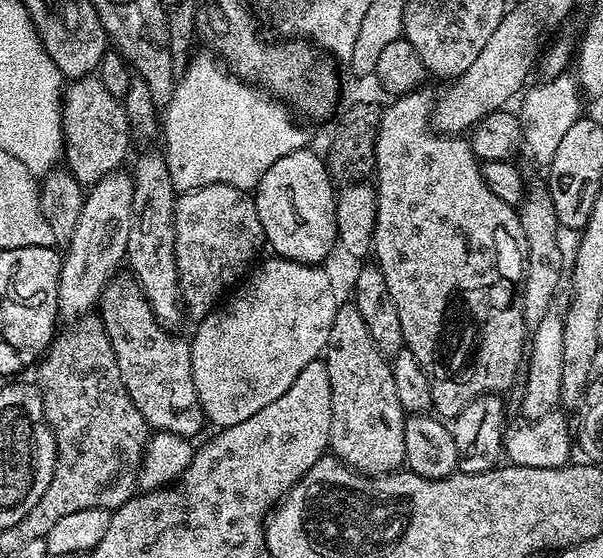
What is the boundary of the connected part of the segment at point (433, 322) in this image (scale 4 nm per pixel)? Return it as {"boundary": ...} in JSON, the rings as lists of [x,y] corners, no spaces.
{"boundary":[[[426,86],[416,88],[413,92],[391,99],[390,105],[382,108],[378,137],[374,143],[372,180],[376,185],[378,201],[376,202],[372,256],[379,270],[384,274],[384,282],[388,282],[388,294],[392,294],[392,302],[396,302],[396,314],[400,317],[400,330],[404,330],[405,351],[414,355],[416,362],[420,362],[420,366],[430,377],[430,402],[433,411],[439,417],[453,418],[478,396],[505,393],[505,388],[513,386],[514,375],[517,374],[518,367],[520,367],[519,372],[523,367],[524,353],[528,348],[528,325],[522,309],[522,283],[526,280],[524,251],[526,240],[516,208],[508,202],[501,201],[485,185],[482,177],[482,164],[470,148],[469,139],[459,138],[457,135],[441,135],[432,127],[436,96],[433,96],[428,88]]]}

